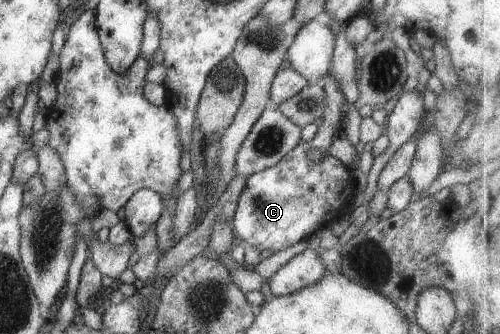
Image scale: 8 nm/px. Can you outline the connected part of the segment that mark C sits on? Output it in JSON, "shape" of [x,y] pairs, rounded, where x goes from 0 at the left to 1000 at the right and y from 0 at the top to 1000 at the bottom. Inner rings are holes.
{"shape":[[[656,219],[650,231],[652,254],[648,260],[650,326],[646,329],[648,368],[640,377],[636,398],[622,422],[602,419],[592,443],[586,443],[576,461],[570,461],[550,494],[540,503],[502,521],[492,536],[492,551],[482,569],[472,629],[464,656],[468,698],[474,722],[526,749],[562,751],[590,734],[594,725],[608,722],[632,704],[638,683],[658,680],[662,668],[674,659],[684,638],[700,635],[700,605],[710,587],[710,539],[704,512],[684,491],[672,470],[654,455],[638,485],[620,473],[620,452],[642,446],[644,455],[656,449],[664,425],[664,410],[676,398],[674,377],[682,362],[684,341],[680,323],[692,305],[692,290],[684,281],[678,251],[670,234]]]}

